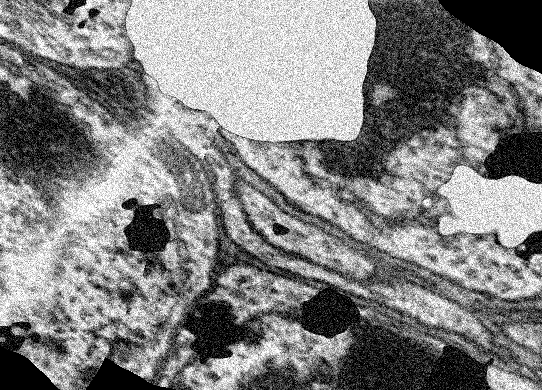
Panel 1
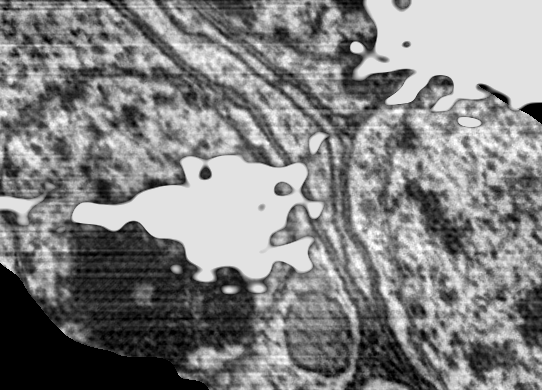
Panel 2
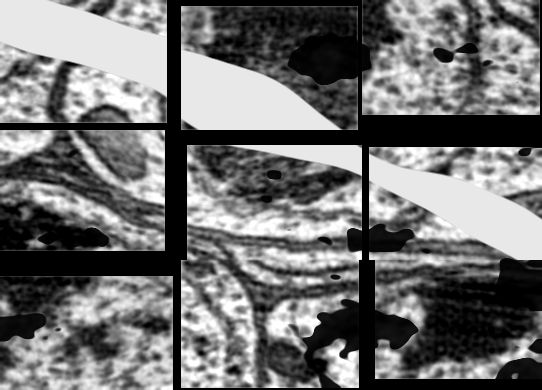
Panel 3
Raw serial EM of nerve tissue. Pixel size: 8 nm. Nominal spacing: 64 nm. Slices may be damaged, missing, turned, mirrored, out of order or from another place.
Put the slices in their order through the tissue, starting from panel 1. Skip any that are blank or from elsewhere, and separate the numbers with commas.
1, 3, 2

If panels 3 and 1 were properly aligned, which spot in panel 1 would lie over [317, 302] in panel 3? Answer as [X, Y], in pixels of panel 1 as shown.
[279, 284]

